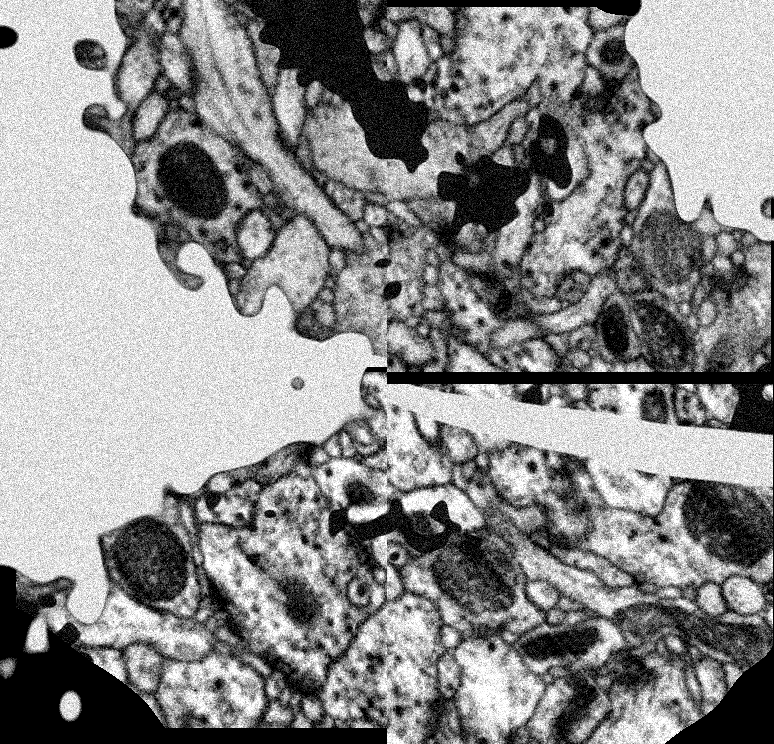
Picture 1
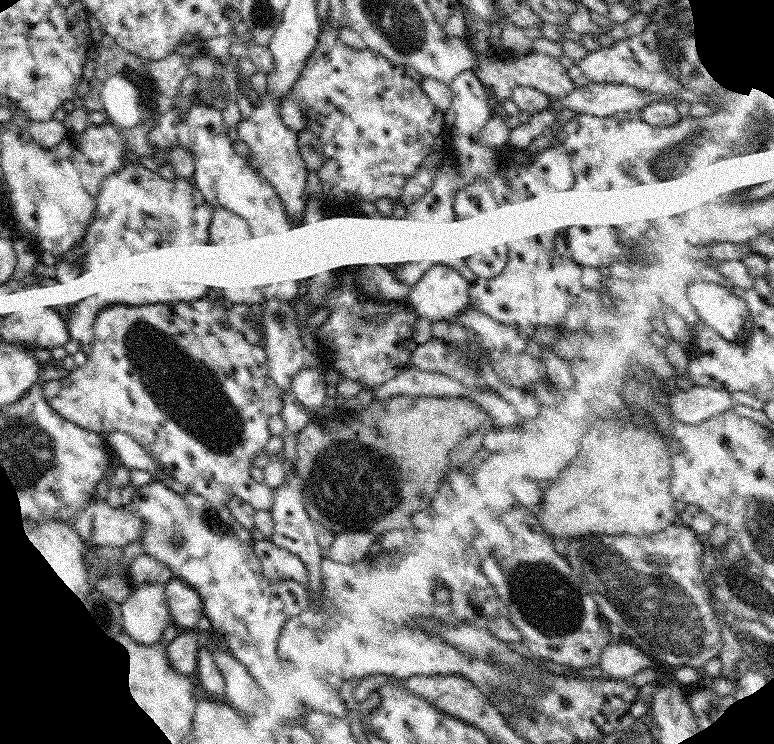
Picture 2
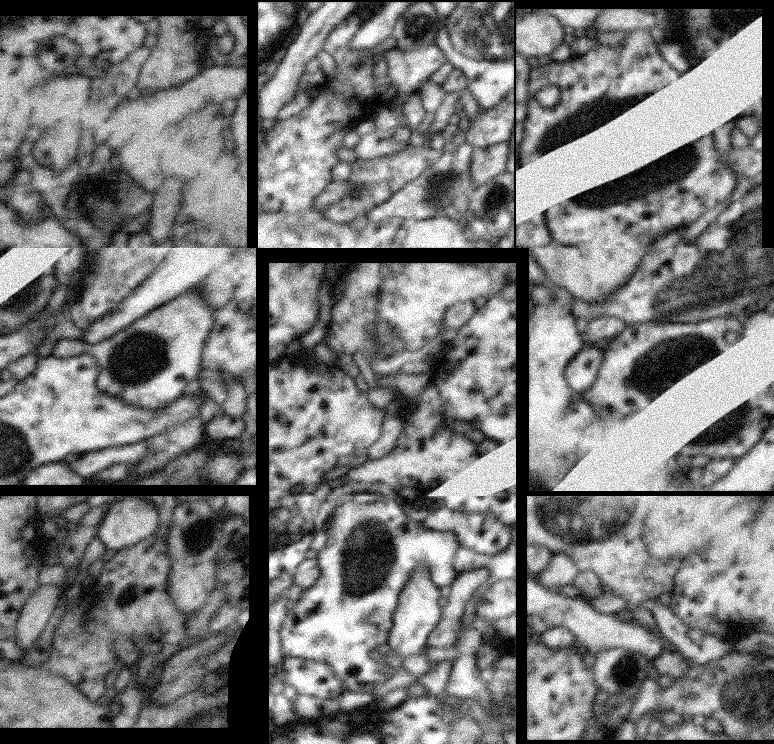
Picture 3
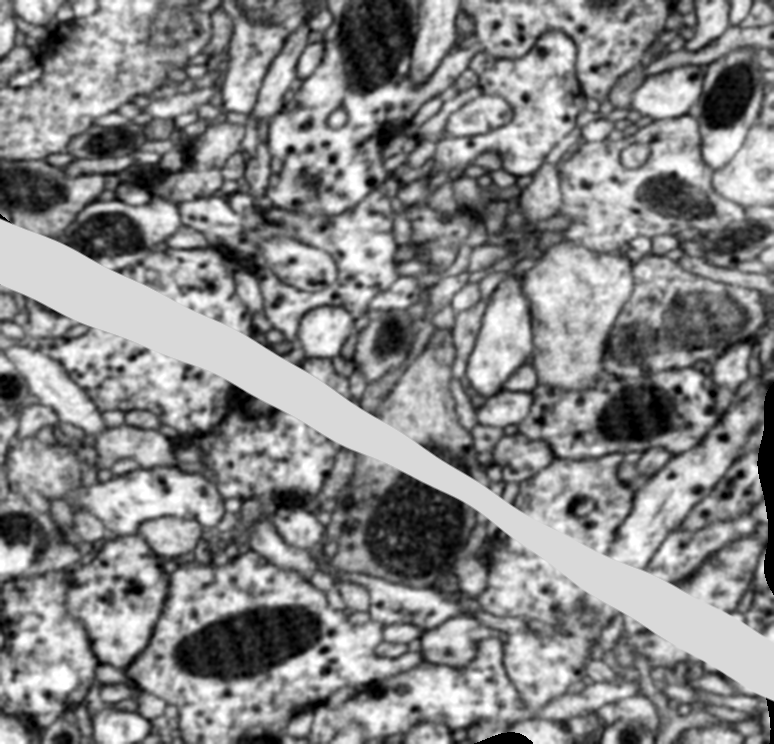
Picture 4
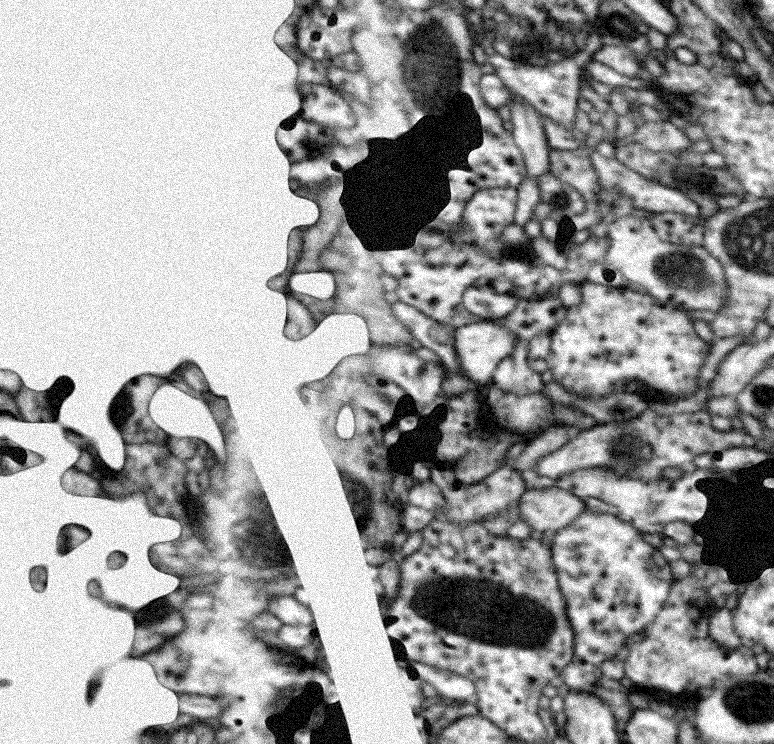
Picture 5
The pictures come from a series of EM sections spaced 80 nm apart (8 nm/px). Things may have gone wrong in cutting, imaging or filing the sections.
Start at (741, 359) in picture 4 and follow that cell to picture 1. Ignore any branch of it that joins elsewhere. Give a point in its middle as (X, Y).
(149, 114)

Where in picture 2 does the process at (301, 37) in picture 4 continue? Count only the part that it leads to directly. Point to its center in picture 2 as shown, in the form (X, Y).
(599, 101)

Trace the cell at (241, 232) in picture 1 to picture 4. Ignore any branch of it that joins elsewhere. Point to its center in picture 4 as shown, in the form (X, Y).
(504, 410)

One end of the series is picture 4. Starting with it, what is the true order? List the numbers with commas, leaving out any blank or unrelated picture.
4, 2, 5, 3, 1

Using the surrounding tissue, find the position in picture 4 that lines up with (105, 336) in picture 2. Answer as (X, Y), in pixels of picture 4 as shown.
(165, 686)

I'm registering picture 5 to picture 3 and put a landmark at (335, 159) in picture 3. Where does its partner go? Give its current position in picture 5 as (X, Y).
(722, 148)

